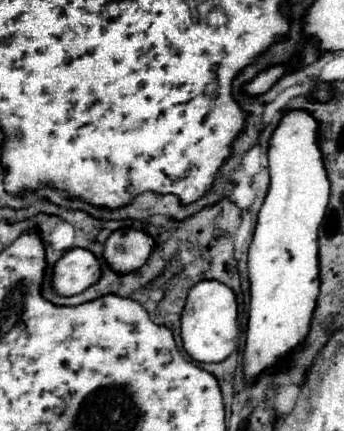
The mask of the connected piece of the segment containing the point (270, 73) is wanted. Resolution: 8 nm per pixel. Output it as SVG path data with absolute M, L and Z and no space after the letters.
M273 66L273 68L261 72L253 82L249 82L249 84L245 86L245 90L247 90L249 94L253 94L253 96L263 94L263 92L267 92L287 70L289 70L289 68L285 68L285 66Z

